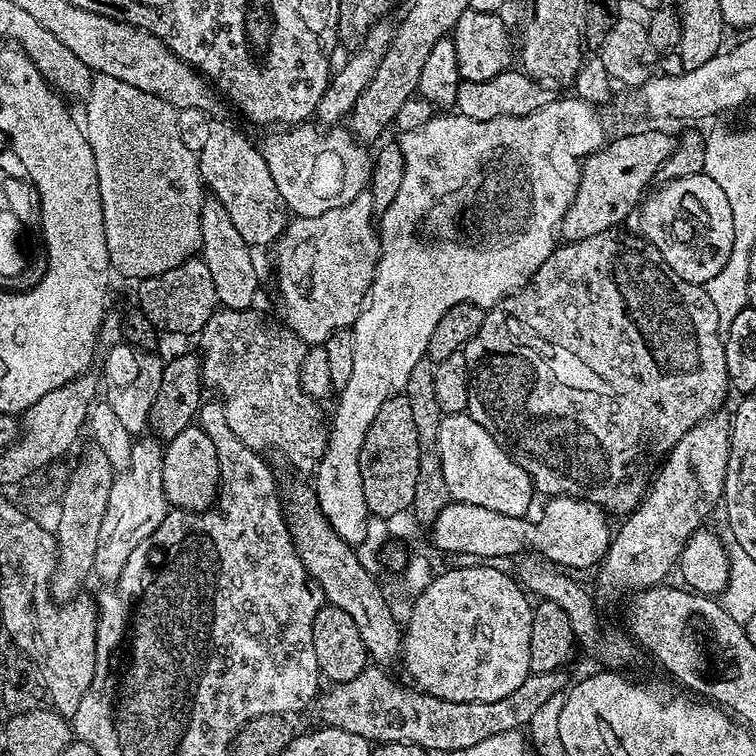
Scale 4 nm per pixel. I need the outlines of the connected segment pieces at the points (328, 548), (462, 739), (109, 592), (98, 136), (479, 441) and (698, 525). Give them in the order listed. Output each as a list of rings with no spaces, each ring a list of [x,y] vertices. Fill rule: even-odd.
[[[296,484],[283,501],[284,515],[288,529],[296,547],[298,558],[302,558],[302,566],[311,576],[313,582],[324,592],[324,599],[329,604],[338,606],[338,610],[346,610],[350,618],[354,618],[354,626],[358,626],[358,634],[362,634],[362,642],[366,646],[369,657],[377,665],[389,666],[402,656],[402,624],[396,621],[380,584],[373,573],[359,561],[356,548],[347,544],[330,526],[330,522],[318,506],[315,487]]]
[[[369,666],[354,678],[341,684],[332,684],[329,692],[319,697],[321,725],[329,728],[350,730],[350,734],[358,734],[370,742],[381,744],[416,744],[420,748],[427,748],[433,753],[448,752],[454,754],[458,750],[466,750],[466,746],[475,746],[493,734],[506,734],[506,730],[524,730],[529,727],[534,714],[541,709],[554,694],[564,692],[569,687],[567,671],[532,672],[511,694],[506,698],[497,700],[475,700],[474,702],[454,702],[431,696],[415,687],[403,688],[392,676],[387,676],[385,669],[380,666]]]
[[[159,529],[148,535],[130,554],[122,574],[96,598],[97,622],[95,636],[95,670],[92,680],[124,680],[132,672],[132,640],[136,640],[136,616],[140,616],[140,604],[144,596],[152,592],[152,584],[160,580],[160,572],[168,568],[168,556],[172,556],[172,544],[164,540]]]
[[[97,74],[93,75],[92,78],[90,94],[86,97],[87,104],[88,109],[84,112],[84,120],[82,116],[82,127],[90,142],[90,150],[94,150],[94,166],[98,166],[98,190],[102,194],[102,218],[106,230],[106,250],[108,251],[109,265],[115,271],[117,268],[122,275],[129,276],[132,282],[139,282],[154,274],[166,274],[166,270],[174,270],[174,266],[193,259],[200,247],[199,210],[206,195],[206,185],[200,179],[200,162],[197,153],[184,141],[184,136],[180,133],[181,113],[170,102],[166,102],[152,93],[138,90],[137,87],[130,86],[127,82],[120,82],[116,78]]]
[[[467,413],[443,415],[440,419],[436,448],[442,458],[446,486],[453,501],[476,504],[512,517],[525,517],[535,495],[532,480],[500,443]]]
[[[724,414],[707,416],[702,422],[682,434],[682,438],[667,453],[664,469],[656,476],[656,481],[651,481],[646,495],[633,512],[623,517],[624,525],[615,529],[608,545],[608,553],[599,565],[600,573],[596,576],[596,584],[600,593],[595,593],[597,605],[612,604],[620,596],[620,588],[629,588],[629,593],[635,594],[646,588],[655,588],[663,585],[664,580],[677,567],[680,552],[685,542],[694,533],[705,527],[704,519],[712,511],[721,507],[724,499],[724,483],[726,482],[726,466],[730,458],[730,442],[732,441],[732,425],[729,417]]]

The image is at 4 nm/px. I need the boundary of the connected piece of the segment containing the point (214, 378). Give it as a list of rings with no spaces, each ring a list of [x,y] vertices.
[[[221,307],[198,333],[202,361],[202,380],[213,388],[215,395],[224,406],[226,422],[246,446],[261,454],[267,448],[281,452],[300,472],[315,473],[322,454],[328,445],[326,416],[320,413],[321,405],[302,390],[300,371],[309,345],[298,334],[294,334],[283,323],[264,325],[262,317],[252,308],[230,309]]]

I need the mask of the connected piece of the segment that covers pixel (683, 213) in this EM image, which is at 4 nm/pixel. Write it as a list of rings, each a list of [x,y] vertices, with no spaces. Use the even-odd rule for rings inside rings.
[[[703,174],[669,180],[661,185],[657,192],[649,191],[639,205],[639,231],[659,250],[662,258],[666,258],[670,270],[674,270],[678,278],[701,286],[707,285],[708,280],[714,278],[722,266],[726,266],[730,246],[734,246],[730,202],[718,187],[718,182]]]

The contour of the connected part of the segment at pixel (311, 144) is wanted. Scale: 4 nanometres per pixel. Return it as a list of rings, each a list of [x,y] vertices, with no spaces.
[[[305,122],[295,124],[286,129],[275,129],[263,142],[259,143],[259,150],[263,155],[266,166],[269,167],[270,176],[278,188],[278,194],[287,206],[289,213],[295,217],[318,217],[326,214],[330,209],[336,209],[352,199],[360,192],[367,191],[370,184],[373,155],[368,152],[367,145],[357,140],[344,126],[328,126]]]

